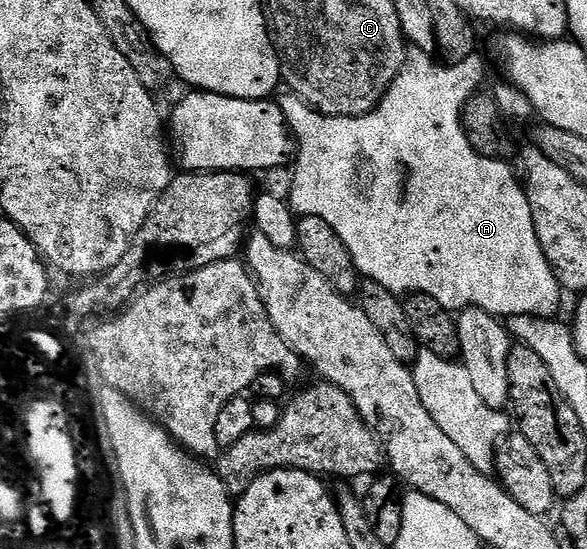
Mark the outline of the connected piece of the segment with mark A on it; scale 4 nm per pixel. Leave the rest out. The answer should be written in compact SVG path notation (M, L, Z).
M410 48L404 63L401 64L401 74L391 83L391 87L381 99L381 104L362 117L327 117L318 113L312 105L302 101L296 93L286 92L285 98L280 98L279 104L283 115L289 124L289 131L295 142L295 160L292 162L293 186L287 194L289 208L298 218L318 217L343 239L343 243L351 251L351 259L355 263L358 274L364 279L374 280L387 291L396 295L426 293L435 299L448 311L462 309L482 309L498 319L510 319L515 316L531 316L556 318L561 309L563 290L553 274L553 268L543 255L543 247L539 243L539 235L535 235L535 223L531 219L531 203L527 203L524 184L513 174L512 164L487 159L475 151L469 142L469 134L461 124L461 110L466 101L478 92L477 77L473 74L472 60L458 61L455 67L440 69L433 62L430 54L419 49Z

